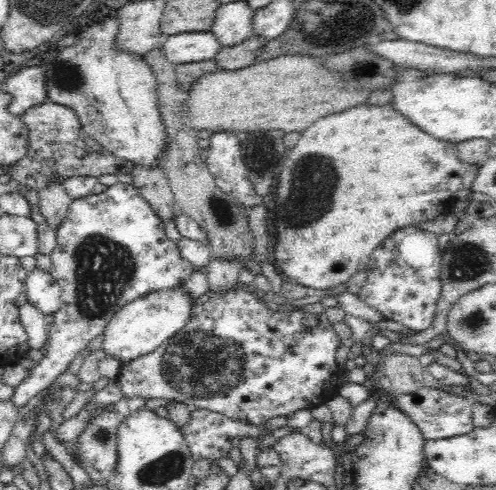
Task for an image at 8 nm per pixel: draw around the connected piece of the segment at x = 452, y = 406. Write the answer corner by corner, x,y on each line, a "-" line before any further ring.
424,385
416,392
394,395
393,404
416,424
424,441
462,436
475,428
472,419
472,402
464,396
456,396
441,389

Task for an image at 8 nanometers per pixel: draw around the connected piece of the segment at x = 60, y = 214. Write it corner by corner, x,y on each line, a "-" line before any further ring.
52,178
52,182
48,186
44,186
39,190
39,209
41,215
46,219
46,223
50,228
56,231
62,222
66,219
69,204
73,198
68,196
64,190
63,182
66,178

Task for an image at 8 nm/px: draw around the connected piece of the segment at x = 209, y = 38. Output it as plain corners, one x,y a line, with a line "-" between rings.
204,31
166,36
160,47
170,63
180,65
212,60
222,46
212,31

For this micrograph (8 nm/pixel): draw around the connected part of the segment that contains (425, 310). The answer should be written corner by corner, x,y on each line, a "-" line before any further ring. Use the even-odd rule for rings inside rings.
415,225
396,230
372,252
367,277
357,295
385,320
394,320
418,332
426,330
433,323
441,295
441,256
438,238
433,232

